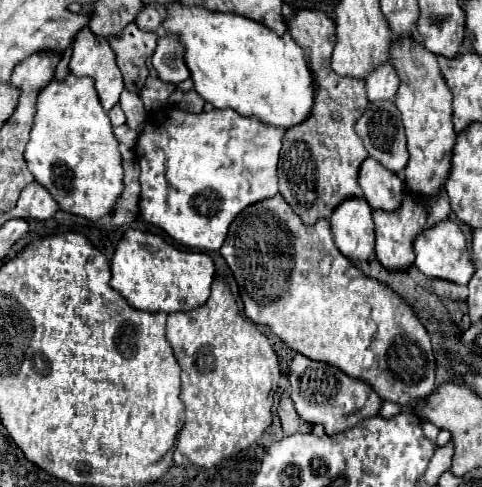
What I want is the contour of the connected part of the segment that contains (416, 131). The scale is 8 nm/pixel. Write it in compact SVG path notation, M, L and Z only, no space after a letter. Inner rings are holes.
M399 37L391 41L389 63L395 65L399 75L395 105L401 111L407 149L411 155L405 167L407 191L421 197L433 197L439 193L439 187L443 185L451 167L451 149L455 143L455 129L451 121L451 89L443 83L443 75L439 75L437 57L425 47L415 45L413 37Z

